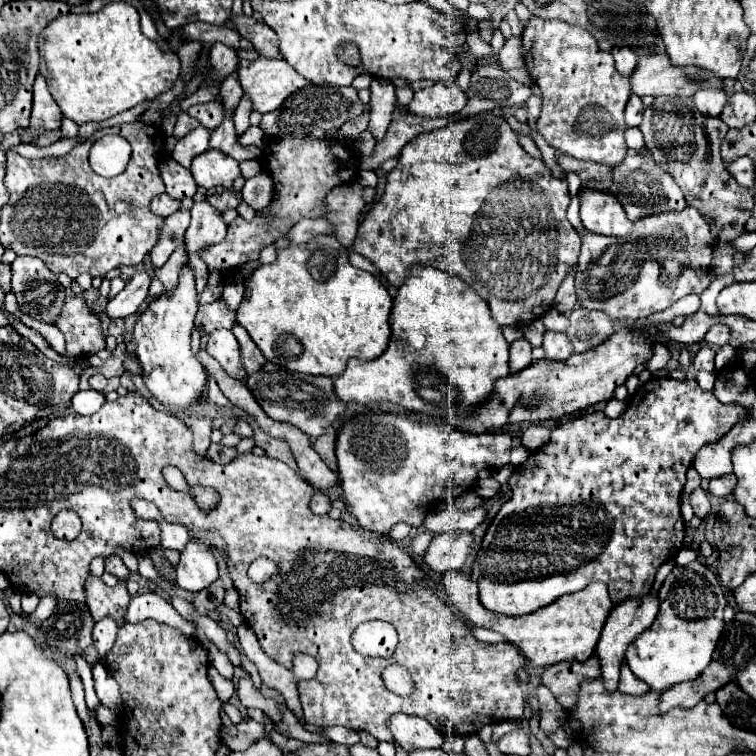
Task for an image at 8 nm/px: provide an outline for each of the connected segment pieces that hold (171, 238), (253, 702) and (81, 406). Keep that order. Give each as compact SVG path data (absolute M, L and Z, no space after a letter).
M189 210L175 211L171 217L167 217L159 229L159 239L157 245L149 251L149 261L151 265L163 267L169 259L169 255L183 243L187 225L190 224L191 214Z
M245 675L245 677L239 679L239 683L237 683L237 693L239 693L239 699L241 699L243 707L257 707L257 709L265 711L265 713L275 721L275 725L279 725L281 715L279 715L279 709L277 709L275 701L263 697L261 691L255 689L255 685L253 685L253 681L251 681L249 675Z
M93 389L89 391L77 391L75 397L73 397L73 403L71 403L71 409L81 415L93 415L97 413L103 405L105 405L105 393L97 393Z

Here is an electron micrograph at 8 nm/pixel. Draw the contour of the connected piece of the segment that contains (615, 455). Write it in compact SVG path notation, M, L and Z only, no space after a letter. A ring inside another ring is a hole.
M649 379L647 383L639 385L639 389L635 391L635 395L631 397L625 413L617 419L607 417L605 413L589 413L589 415L581 415L577 419L565 421L559 427L553 429L551 433L551 441L541 447L539 451L533 451L529 455L529 459L521 465L517 465L513 469L513 475L509 479L509 489L511 489L511 497L507 503L501 505L501 509L497 511L497 515L493 517L491 525L487 527L483 541L481 541L481 549L479 555L473 563L473 579L479 583L479 599L483 603L485 609L493 611L493 613L501 613L501 615L511 615L511 617L519 617L519 615L527 615L533 613L549 603L553 603L555 599L559 599L561 595L567 593L575 593L581 591L583 587L587 587L591 581L603 581L609 587L609 595L611 601L623 603L627 599L633 597L643 597L649 593L653 579L655 579L655 571L669 559L673 557L685 539L685 523L681 517L681 491L685 485L685 473L691 469L693 465L693 457L695 453L711 441L721 439L727 431L733 429L733 425L741 423L747 419L747 411L741 405L723 405L719 403L719 399L713 395L713 391L703 391L695 379Z

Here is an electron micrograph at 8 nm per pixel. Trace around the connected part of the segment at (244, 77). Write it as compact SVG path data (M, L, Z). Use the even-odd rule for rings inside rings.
M265 57L255 61L241 59L237 79L243 87L243 93L251 99L253 111L259 113L275 111L291 93L309 85L309 81L299 77L299 73L295 73L287 61L267 61Z

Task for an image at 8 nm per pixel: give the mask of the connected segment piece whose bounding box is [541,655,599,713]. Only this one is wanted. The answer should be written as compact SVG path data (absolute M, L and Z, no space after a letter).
M593 655L591 659L583 663L563 663L563 665L551 665L543 673L541 681L545 687L551 689L557 703L571 713L577 707L579 697L579 683L583 679L597 679L599 677L599 659Z

